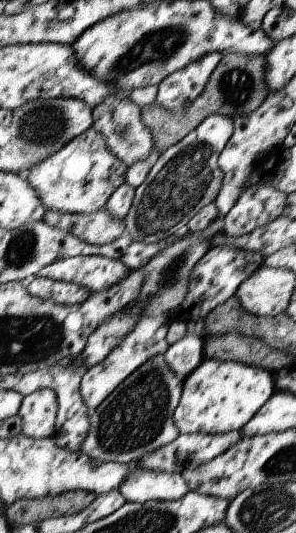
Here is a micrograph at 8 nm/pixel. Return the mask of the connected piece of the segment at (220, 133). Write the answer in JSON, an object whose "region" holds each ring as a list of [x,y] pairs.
{"region":[[[210,114],[180,141],[153,157],[145,180],[135,187],[132,203],[123,218],[126,233],[134,241],[154,243],[168,236],[186,234],[186,223],[195,212],[215,200],[222,181],[218,154],[233,132],[230,116]]]}

